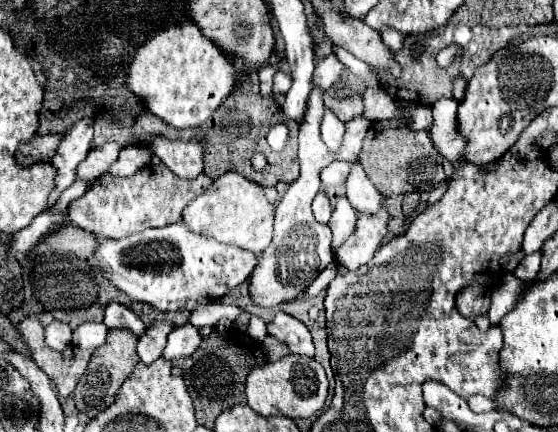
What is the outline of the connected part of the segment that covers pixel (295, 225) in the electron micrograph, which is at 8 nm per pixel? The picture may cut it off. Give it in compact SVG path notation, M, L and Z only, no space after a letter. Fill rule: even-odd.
M315 85L309 103L307 103L307 113L304 122L299 128L299 165L301 165L301 175L289 183L287 193L279 201L275 209L275 231L273 231L273 241L271 245L261 253L261 259L257 267L251 273L251 295L255 303L263 307L273 307L277 303L293 301L299 297L299 293L333 261L331 255L331 229L329 225L321 225L315 221L311 213L311 201L317 195L321 181L319 173L325 165L329 165L333 159L345 159L345 161L357 161L357 155L361 151L363 139L369 130L371 122L365 117L356 117L345 124L345 135L343 143L337 153L329 153L323 139L321 139L321 119L323 119L323 95L325 91Z

